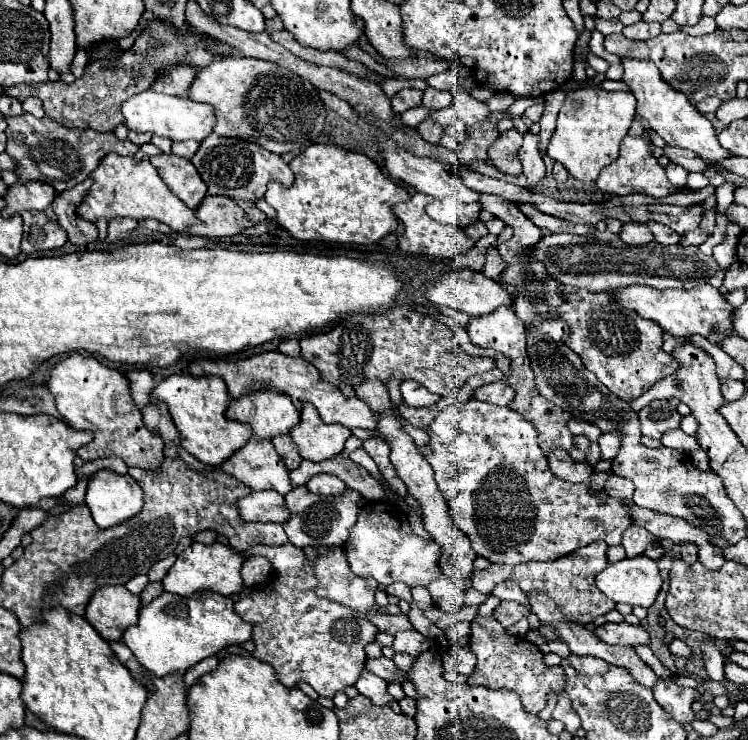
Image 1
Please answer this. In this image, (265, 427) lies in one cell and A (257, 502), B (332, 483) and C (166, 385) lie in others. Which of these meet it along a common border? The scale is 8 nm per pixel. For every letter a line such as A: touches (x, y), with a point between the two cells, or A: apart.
A: apart
B: apart
C: touches (236, 420)

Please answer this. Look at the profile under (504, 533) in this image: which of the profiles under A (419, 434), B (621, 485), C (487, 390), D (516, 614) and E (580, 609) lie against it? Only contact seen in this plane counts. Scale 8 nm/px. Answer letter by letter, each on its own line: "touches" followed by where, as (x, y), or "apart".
A: touches (428, 435)
B: touches (615, 497)
C: touches (489, 403)
D: apart
E: touches (551, 559)

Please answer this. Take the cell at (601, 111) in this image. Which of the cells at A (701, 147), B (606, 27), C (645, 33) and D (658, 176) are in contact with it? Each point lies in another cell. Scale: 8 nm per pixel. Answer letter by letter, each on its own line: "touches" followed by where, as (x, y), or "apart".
A: touches (635, 100)
B: apart
C: apart
D: touches (611, 161)

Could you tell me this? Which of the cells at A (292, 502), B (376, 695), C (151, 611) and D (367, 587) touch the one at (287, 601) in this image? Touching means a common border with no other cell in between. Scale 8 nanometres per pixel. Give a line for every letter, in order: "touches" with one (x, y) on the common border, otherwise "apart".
A: touches (294, 545)
B: touches (360, 676)
C: touches (243, 620)
D: touches (342, 605)

